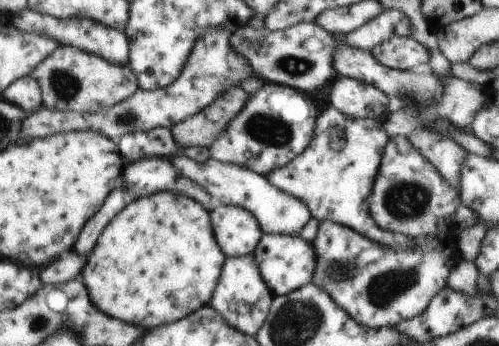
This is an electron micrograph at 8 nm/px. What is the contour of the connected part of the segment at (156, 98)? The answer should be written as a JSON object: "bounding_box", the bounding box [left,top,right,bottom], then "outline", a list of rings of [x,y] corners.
{"bounding_box":[19,29,255,140],"outline":[[[207,29],[197,41],[184,65],[183,72],[169,85],[157,90],[141,90],[127,97],[125,101],[117,103],[111,109],[105,109],[101,113],[76,113],[59,112],[47,107],[41,107],[35,112],[28,113],[21,125],[19,137],[47,137],[53,133],[67,133],[67,131],[95,131],[109,139],[118,140],[125,133],[135,131],[149,131],[157,127],[171,127],[179,121],[185,121],[193,115],[206,109],[229,87],[238,87],[243,79],[255,76],[255,71],[247,63],[247,59],[229,43],[232,32],[227,29]]]}

